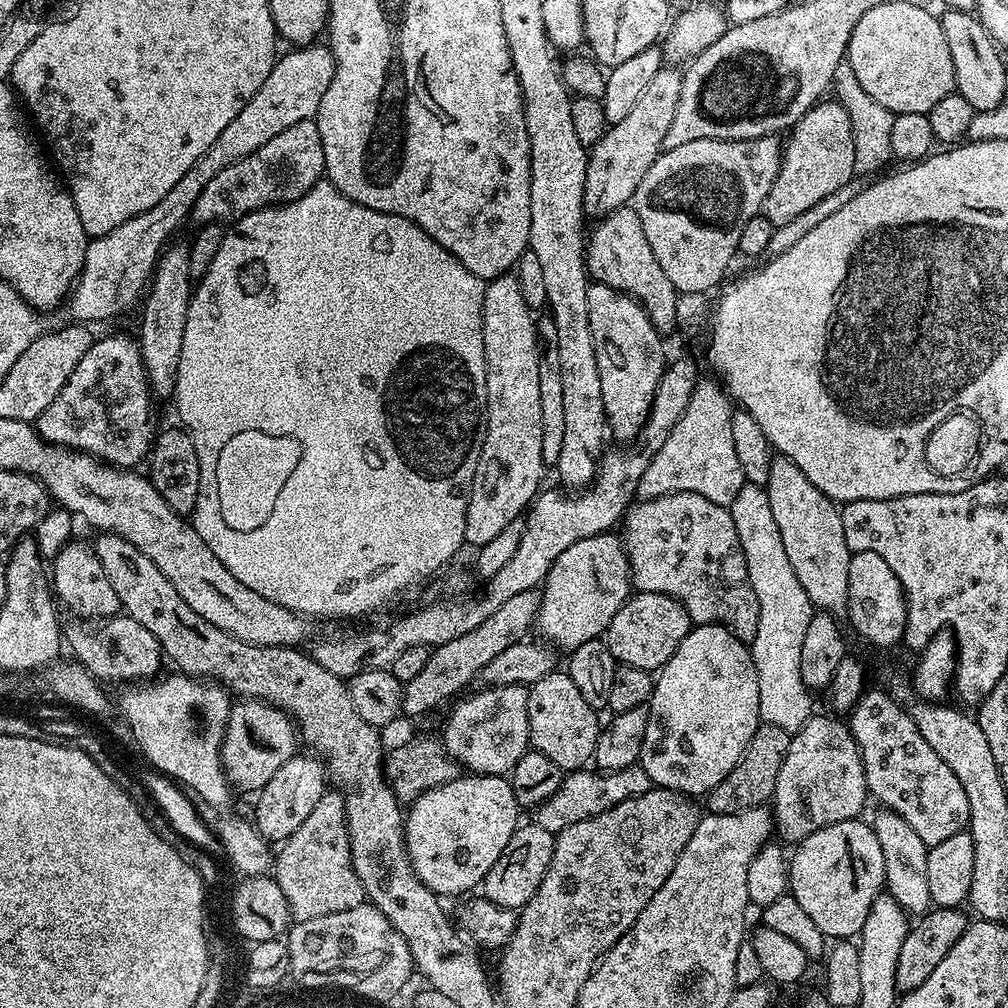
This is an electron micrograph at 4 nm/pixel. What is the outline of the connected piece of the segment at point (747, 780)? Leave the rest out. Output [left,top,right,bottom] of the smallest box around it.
[707,722,793,814]

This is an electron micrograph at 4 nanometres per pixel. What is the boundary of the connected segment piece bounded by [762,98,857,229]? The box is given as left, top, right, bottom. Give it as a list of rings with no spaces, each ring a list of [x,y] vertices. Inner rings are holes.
[[[821,99],[792,125],[787,136],[788,141],[783,141],[780,153],[780,169],[762,209],[762,215],[771,222],[773,229],[793,221],[798,214],[822,202],[826,194],[834,194],[838,186],[846,186],[846,182],[857,175],[852,123],[843,104],[835,99]]]

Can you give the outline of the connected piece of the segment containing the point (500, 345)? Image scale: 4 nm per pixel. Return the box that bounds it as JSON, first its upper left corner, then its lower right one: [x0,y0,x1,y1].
[464,274,546,546]

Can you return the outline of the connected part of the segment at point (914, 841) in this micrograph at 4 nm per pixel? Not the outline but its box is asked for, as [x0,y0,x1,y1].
[870,806,933,918]

